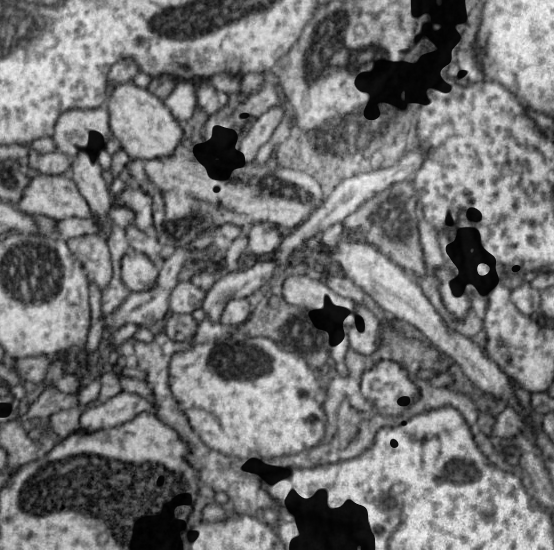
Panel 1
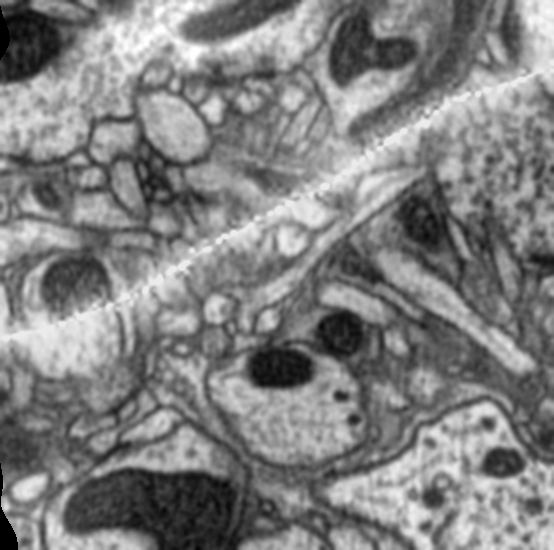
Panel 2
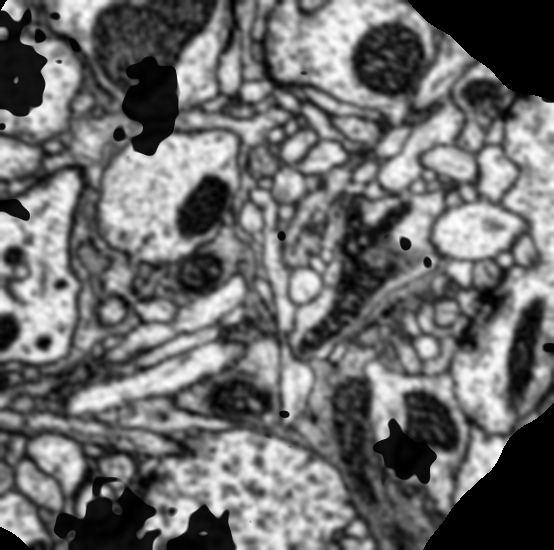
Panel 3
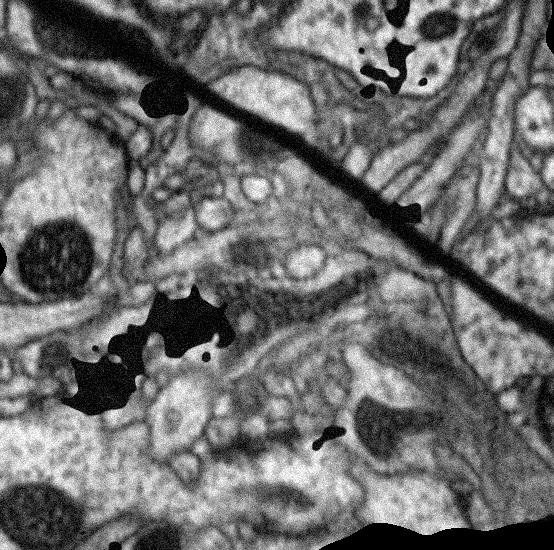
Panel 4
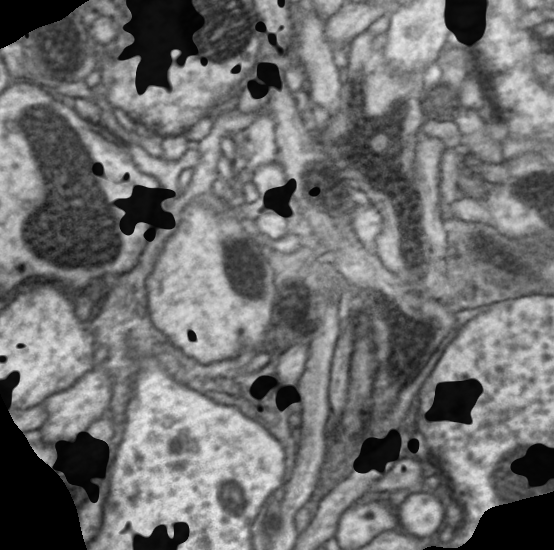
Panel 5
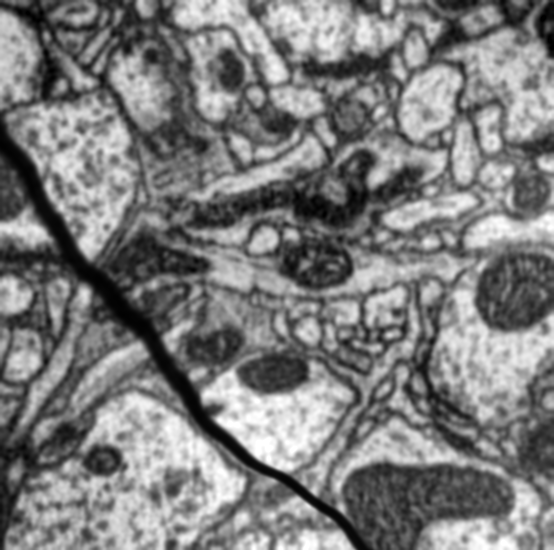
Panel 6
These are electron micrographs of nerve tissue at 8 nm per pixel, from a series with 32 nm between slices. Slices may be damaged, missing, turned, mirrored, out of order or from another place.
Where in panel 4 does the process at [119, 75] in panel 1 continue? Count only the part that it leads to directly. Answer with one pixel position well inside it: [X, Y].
[185, 464]

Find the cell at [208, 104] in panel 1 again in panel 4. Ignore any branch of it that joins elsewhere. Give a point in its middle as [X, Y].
[279, 407]

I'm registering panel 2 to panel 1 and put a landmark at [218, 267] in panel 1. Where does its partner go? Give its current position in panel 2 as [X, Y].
[246, 275]

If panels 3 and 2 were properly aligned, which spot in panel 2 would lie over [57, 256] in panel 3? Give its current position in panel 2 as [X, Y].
[408, 461]

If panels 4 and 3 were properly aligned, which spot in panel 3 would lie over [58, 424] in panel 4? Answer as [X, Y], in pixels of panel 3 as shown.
[535, 122]

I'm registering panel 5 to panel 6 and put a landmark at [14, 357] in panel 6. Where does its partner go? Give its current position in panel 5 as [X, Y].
[363, 536]

